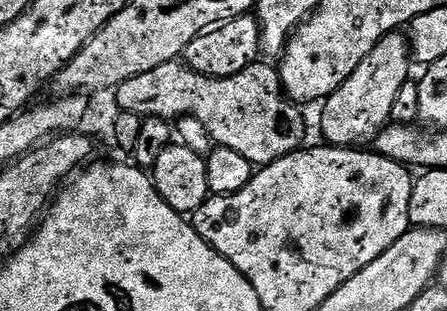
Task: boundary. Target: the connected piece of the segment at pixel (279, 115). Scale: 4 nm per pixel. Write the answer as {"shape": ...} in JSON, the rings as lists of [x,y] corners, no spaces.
{"shape":[[[183,60],[162,63],[162,67],[154,67],[154,71],[146,71],[143,75],[134,75],[134,79],[126,79],[126,83],[116,86],[116,109],[121,113],[133,113],[142,119],[147,117],[163,117],[168,122],[175,122],[182,117],[193,117],[206,127],[213,142],[219,147],[230,147],[230,151],[238,151],[238,155],[252,164],[263,167],[295,153],[305,144],[304,117],[300,114],[301,106],[289,99],[284,92],[284,84],[280,81],[280,71],[275,64],[257,63],[246,67],[246,71],[238,71],[238,75],[229,77],[211,77],[194,71]]]}

